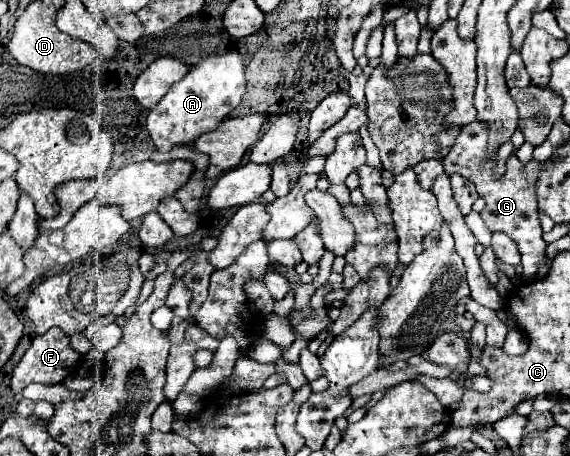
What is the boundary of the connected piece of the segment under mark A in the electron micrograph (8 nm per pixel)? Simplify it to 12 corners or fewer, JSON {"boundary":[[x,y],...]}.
{"boundary":[[238,51],[210,55],[150,109],[160,151],[192,145],[246,91]]}

